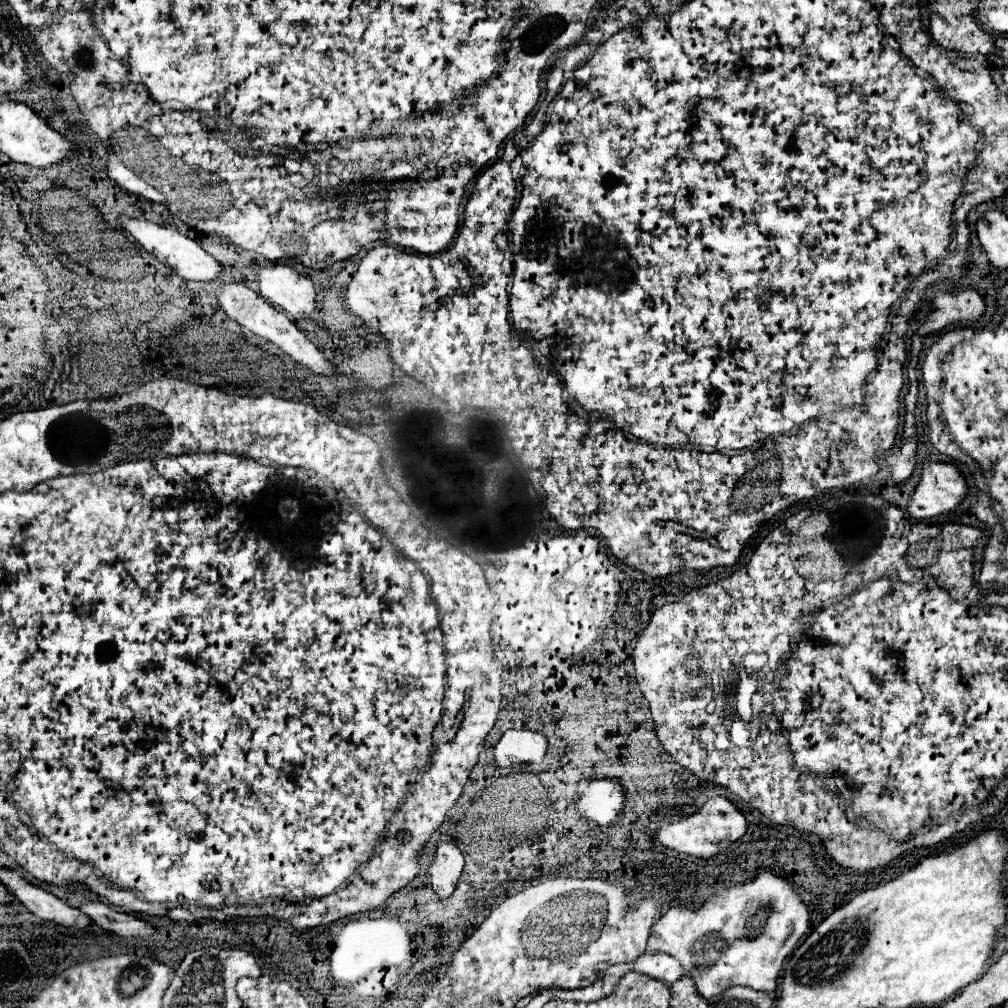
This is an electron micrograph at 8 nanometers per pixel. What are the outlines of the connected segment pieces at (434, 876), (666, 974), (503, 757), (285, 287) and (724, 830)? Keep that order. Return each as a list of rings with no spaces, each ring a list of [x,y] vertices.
[[[439,843],[429,873],[431,873],[431,885],[441,899],[449,897],[455,891],[461,871],[463,871],[463,855],[459,847],[455,843]]]
[[[643,953],[643,955],[639,955],[633,963],[633,971],[645,973],[653,979],[663,981],[663,983],[673,983],[685,975],[679,961],[665,955],[665,953]]]
[[[507,731],[495,747],[495,763],[497,767],[541,763],[547,747],[547,737],[537,731]]]
[[[273,265],[271,269],[259,267],[257,273],[259,273],[259,291],[263,299],[287,311],[287,315],[291,315],[293,319],[305,319],[313,315],[317,303],[317,289],[309,277],[303,277],[299,271],[287,265]]]
[[[711,797],[695,815],[673,821],[673,823],[661,823],[657,837],[665,847],[677,853],[711,859],[717,853],[721,853],[729,843],[739,841],[747,833],[747,827],[749,827],[747,819],[733,803],[729,803],[725,797]]]

